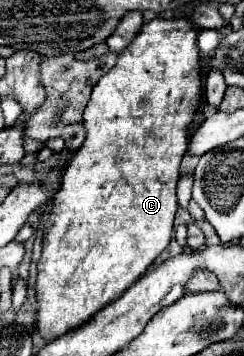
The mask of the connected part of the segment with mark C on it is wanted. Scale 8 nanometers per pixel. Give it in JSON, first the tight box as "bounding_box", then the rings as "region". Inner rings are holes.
{"bounding_box":[37,18,203,338],"region":[[[155,18],[147,24],[143,24],[143,28],[135,36],[135,40],[127,46],[127,50],[123,54],[119,54],[119,60],[113,66],[113,70],[109,70],[109,74],[105,74],[95,84],[89,104],[83,114],[87,138],[83,142],[83,146],[69,158],[69,162],[65,166],[65,172],[61,176],[61,186],[59,186],[57,194],[53,196],[53,210],[49,212],[49,218],[47,218],[45,230],[43,230],[43,256],[39,260],[39,274],[37,274],[37,304],[39,304],[37,326],[45,338],[59,338],[59,336],[79,328],[97,310],[101,310],[103,306],[107,306],[109,302],[119,298],[129,286],[133,286],[133,282],[169,246],[171,234],[173,234],[173,218],[177,212],[175,188],[177,188],[177,180],[179,180],[179,166],[181,166],[183,154],[187,152],[189,128],[193,124],[193,114],[197,112],[201,102],[203,102],[203,82],[201,82],[201,56],[199,56],[199,48],[197,48],[197,28],[185,18],[171,18],[171,20]]]}

